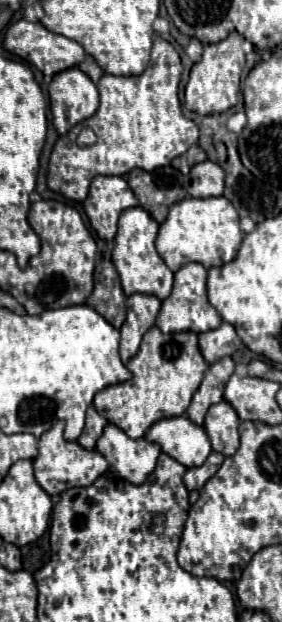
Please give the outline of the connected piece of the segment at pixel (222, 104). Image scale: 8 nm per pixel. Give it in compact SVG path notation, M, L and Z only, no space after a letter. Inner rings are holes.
M231 32L217 44L209 44L201 60L191 68L191 78L185 86L185 106L201 116L207 116L213 112L227 112L238 104L241 101L239 80L246 64L246 56L252 51L253 45L237 32Z

